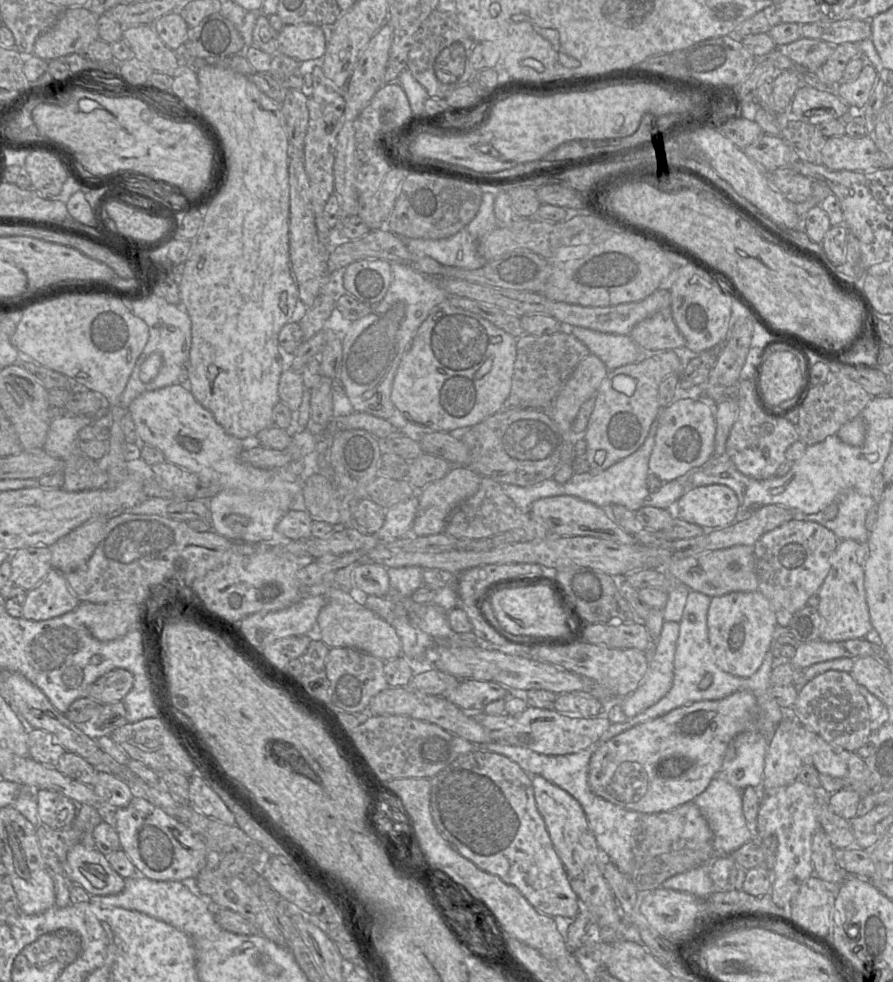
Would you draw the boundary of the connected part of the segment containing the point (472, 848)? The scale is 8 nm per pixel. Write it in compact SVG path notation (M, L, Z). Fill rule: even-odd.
M475 750L459 756L431 779L430 811L441 835L463 857L483 871L517 888L539 912L550 917L575 918L581 902L572 890L535 800L532 776L505 755Z

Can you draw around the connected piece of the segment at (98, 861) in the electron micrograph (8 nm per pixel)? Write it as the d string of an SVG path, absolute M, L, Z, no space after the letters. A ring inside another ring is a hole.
M81 842L67 853L67 878L71 883L82 886L90 895L118 894L125 887L125 878L114 870L107 857L96 848L88 848Z

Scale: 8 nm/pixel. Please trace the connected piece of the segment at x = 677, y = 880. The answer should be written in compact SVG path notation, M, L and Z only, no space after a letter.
M702 864L676 874L665 880L660 887L690 893L698 898L707 898L716 892L709 876L709 864Z

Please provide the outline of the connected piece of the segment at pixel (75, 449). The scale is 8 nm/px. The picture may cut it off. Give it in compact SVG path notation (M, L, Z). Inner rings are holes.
M60 415L51 420L43 449L45 452L64 463L65 482L62 489L68 492L100 489L107 482L107 473L101 469L101 462L87 456L77 445L78 432L92 424L94 416Z

